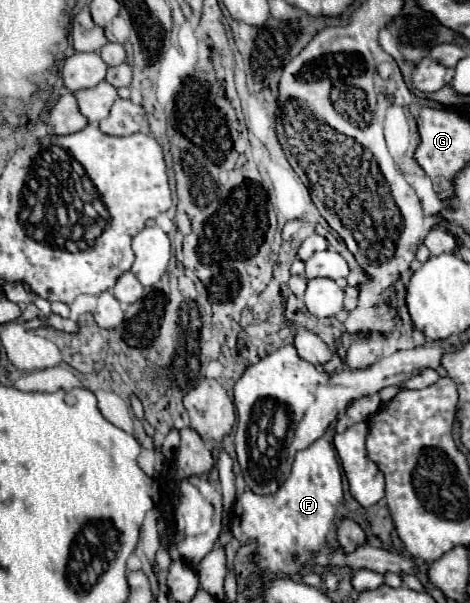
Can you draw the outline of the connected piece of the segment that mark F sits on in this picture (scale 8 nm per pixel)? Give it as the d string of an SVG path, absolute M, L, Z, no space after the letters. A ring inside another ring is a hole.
M325 438L315 440L309 448L295 454L289 478L273 496L261 496L245 490L231 510L231 532L241 528L241 534L253 534L257 550L253 564L259 572L271 574L299 574L305 556L321 552L327 546L327 534L335 520L335 510L343 502L343 480L335 448ZM297 556L297 560L293 560Z

